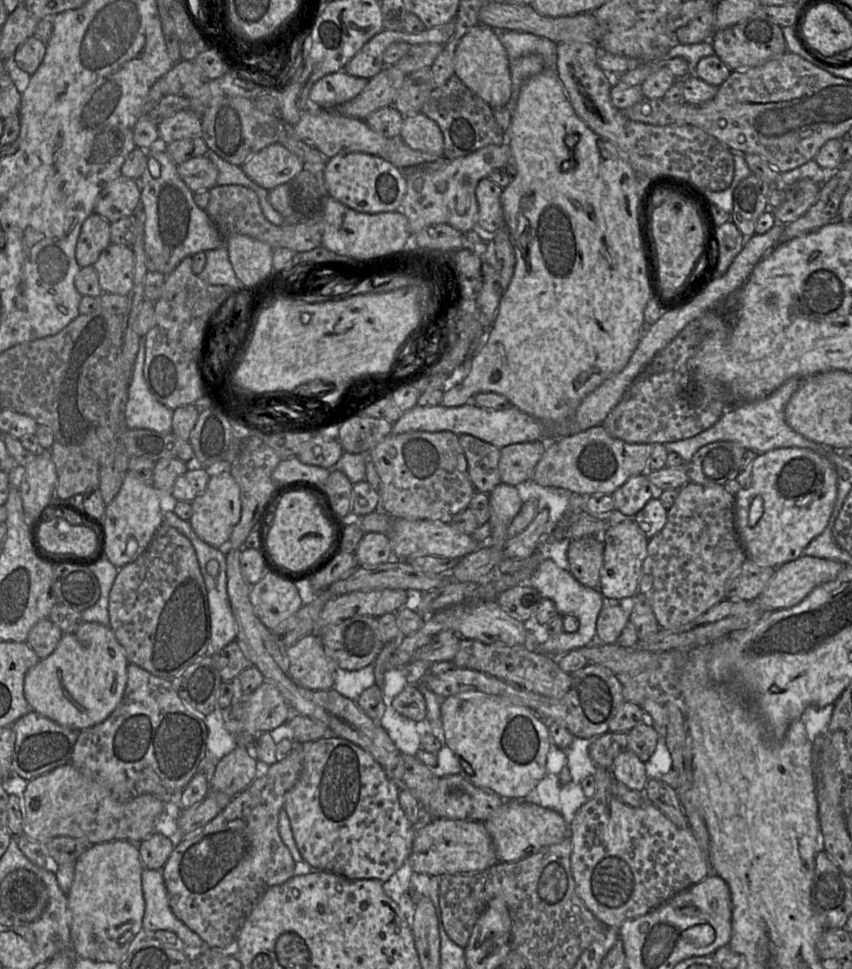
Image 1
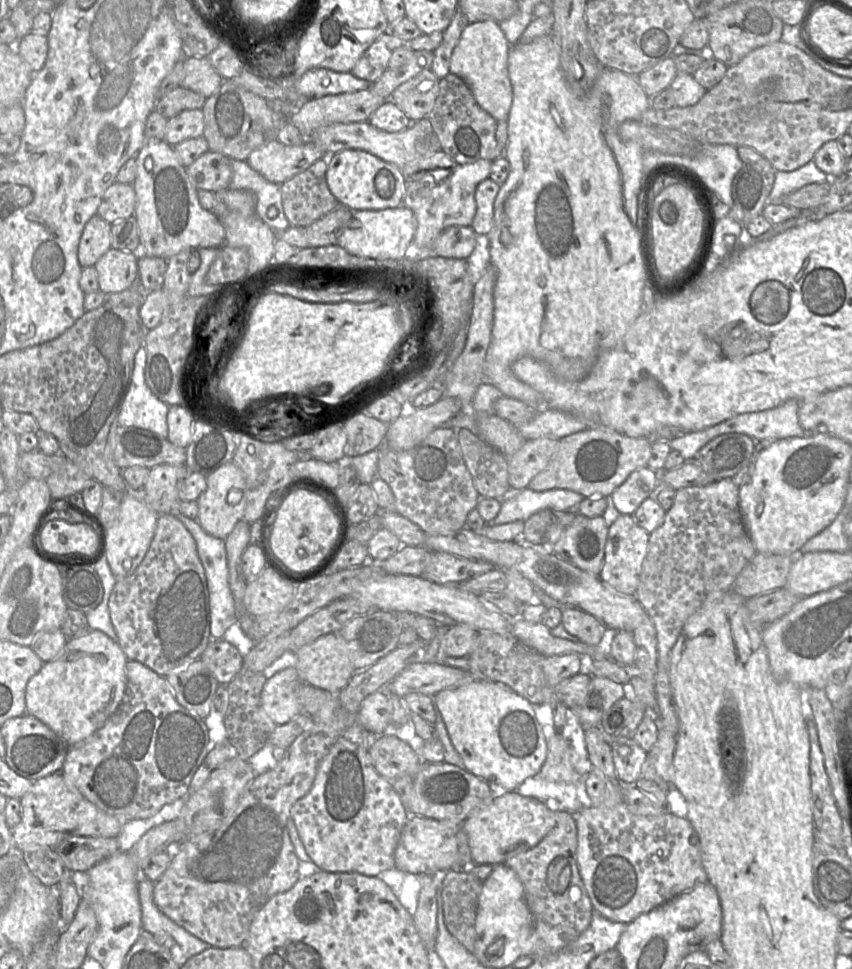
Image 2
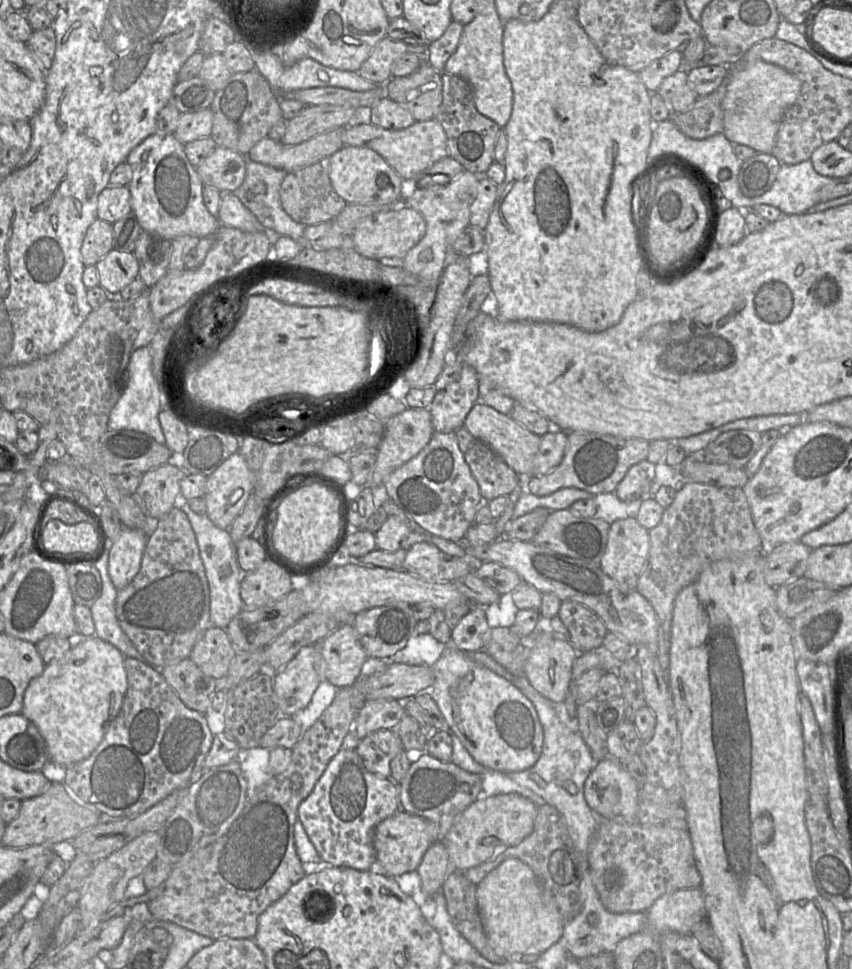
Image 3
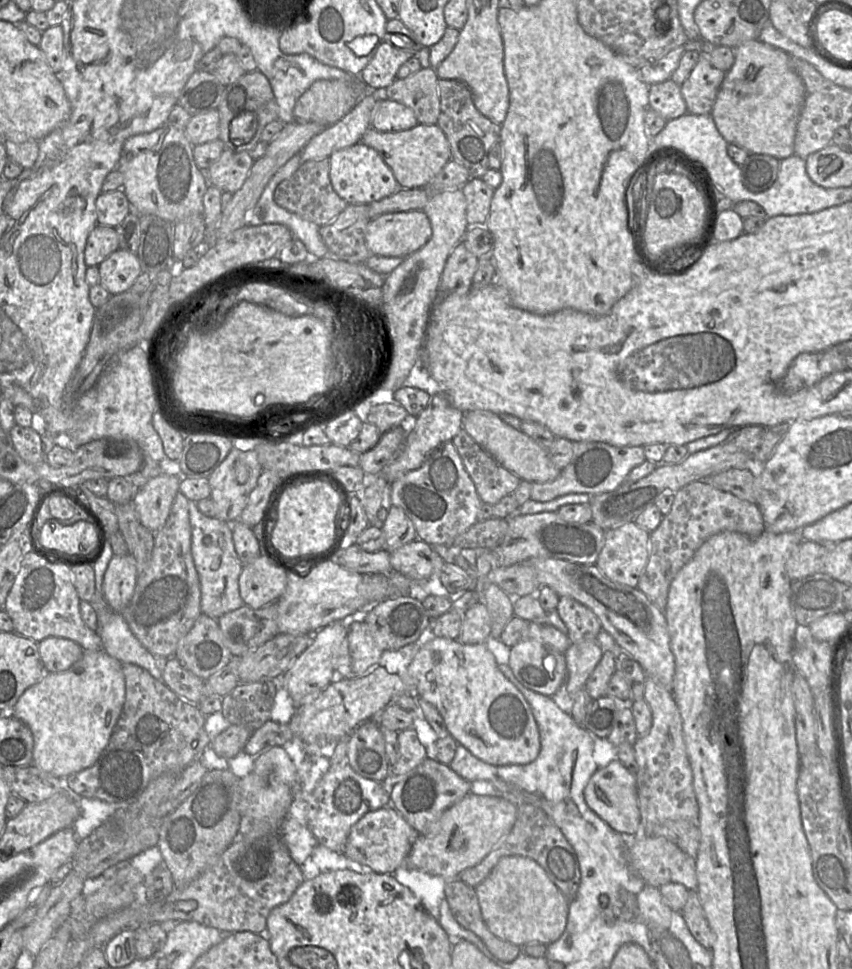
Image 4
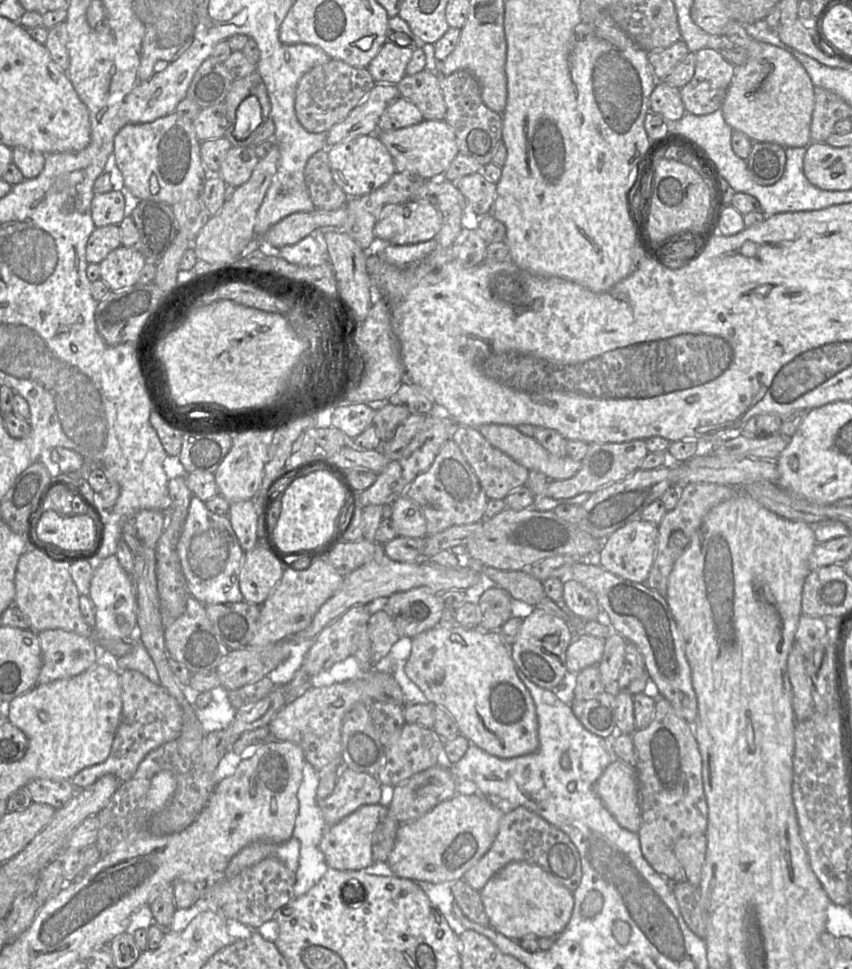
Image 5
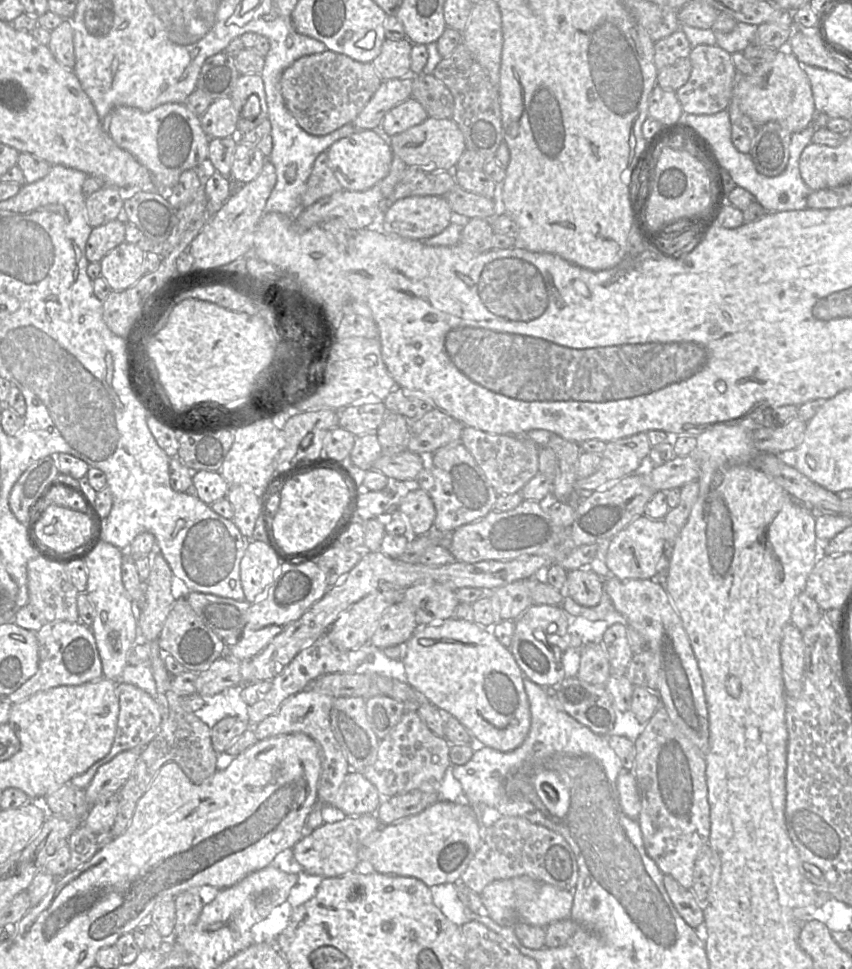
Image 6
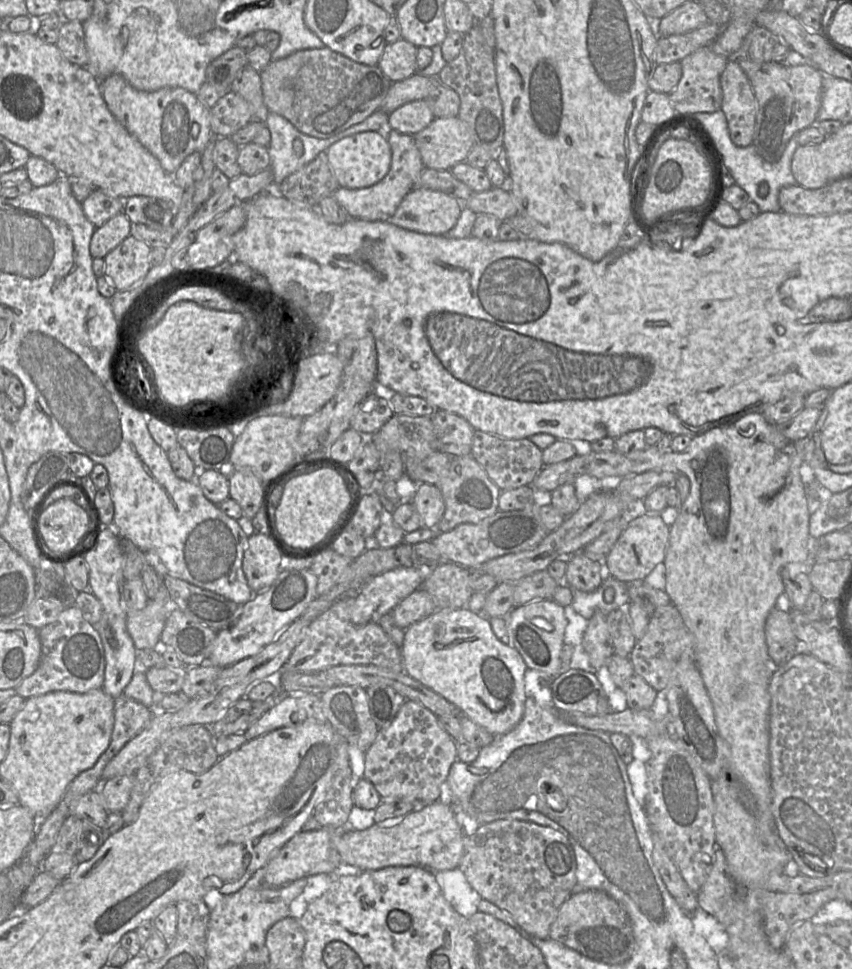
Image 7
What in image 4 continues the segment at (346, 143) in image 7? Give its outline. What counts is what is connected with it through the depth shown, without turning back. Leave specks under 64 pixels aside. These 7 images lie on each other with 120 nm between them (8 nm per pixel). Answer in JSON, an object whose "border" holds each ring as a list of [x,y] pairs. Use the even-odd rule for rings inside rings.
{"border":[[[362,142],[333,152],[329,159],[332,187],[350,205],[370,204],[391,196],[399,189],[392,170],[381,155]]]}

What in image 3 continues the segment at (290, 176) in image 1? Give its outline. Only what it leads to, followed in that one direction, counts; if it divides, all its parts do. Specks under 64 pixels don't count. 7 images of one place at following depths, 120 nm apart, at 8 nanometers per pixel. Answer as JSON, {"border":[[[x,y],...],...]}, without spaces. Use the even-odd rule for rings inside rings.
{"border":[[[334,128],[292,146],[265,137],[251,148],[247,157],[286,172],[297,171],[341,149],[344,146],[342,132],[343,128]]]}

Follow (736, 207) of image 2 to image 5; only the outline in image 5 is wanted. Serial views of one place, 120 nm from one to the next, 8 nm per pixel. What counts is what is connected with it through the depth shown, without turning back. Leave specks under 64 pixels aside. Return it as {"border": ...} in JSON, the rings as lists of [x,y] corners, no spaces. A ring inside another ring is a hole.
{"border":[[[753,142],[746,159],[751,178],[762,186],[776,183],[786,165],[786,148],[773,142]]]}

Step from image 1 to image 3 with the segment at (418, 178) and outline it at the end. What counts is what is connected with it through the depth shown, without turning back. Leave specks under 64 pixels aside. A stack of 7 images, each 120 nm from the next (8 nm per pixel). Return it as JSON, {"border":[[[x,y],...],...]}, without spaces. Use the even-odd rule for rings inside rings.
{"border":[[[464,169],[447,184],[407,189],[404,203],[423,215],[426,233],[404,257],[403,267],[406,270],[426,280],[440,280],[444,268],[449,265],[450,250],[453,249],[454,241],[470,225],[470,206],[477,195],[479,177]]]}

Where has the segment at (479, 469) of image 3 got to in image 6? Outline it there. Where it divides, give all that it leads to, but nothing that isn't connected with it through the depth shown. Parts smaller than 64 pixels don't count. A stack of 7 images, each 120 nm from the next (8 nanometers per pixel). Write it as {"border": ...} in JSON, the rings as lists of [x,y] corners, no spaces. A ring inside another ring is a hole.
{"border":[[[463,427],[461,443],[473,456],[498,496],[520,491],[539,473],[540,447],[527,437],[490,434],[472,427]]]}

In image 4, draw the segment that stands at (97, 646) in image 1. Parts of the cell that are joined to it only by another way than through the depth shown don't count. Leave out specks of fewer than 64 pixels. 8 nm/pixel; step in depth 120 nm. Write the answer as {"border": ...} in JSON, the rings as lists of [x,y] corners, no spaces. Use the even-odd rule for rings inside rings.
{"border":[[[104,649],[84,650],[81,659],[68,670],[45,672],[39,682],[22,693],[10,712],[13,717],[27,725],[32,733],[34,741],[32,765],[55,777],[68,777],[97,761],[107,746],[123,710],[126,684],[122,664]]]}

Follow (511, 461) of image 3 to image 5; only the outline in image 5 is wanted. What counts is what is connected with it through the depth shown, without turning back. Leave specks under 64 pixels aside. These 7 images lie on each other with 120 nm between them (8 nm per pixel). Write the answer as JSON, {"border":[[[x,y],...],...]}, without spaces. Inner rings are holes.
{"border":[[[487,424],[478,430],[495,448],[529,471],[542,472],[550,481],[572,478],[581,468],[581,461],[550,454],[534,437],[524,435],[516,427]]]}

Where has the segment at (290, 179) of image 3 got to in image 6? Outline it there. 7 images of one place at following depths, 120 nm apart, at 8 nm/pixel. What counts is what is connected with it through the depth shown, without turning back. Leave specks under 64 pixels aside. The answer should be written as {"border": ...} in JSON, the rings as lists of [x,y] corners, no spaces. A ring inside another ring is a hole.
{"border":[[[324,151],[314,161],[305,191],[301,196],[301,207],[309,207],[318,200],[342,190],[341,184],[329,165],[328,153]]]}

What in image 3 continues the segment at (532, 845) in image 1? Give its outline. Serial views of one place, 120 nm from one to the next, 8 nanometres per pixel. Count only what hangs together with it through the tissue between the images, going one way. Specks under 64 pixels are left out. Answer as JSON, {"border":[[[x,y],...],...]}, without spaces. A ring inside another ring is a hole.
{"border":[[[515,793],[479,797],[454,820],[443,840],[452,869],[465,871],[479,866],[492,859],[496,854],[505,851],[508,847],[518,845],[532,833],[536,815],[537,805]]]}

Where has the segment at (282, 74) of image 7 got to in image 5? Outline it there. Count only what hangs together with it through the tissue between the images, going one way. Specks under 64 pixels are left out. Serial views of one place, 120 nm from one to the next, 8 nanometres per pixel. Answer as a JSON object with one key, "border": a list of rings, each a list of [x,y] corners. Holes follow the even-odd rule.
{"border":[[[331,58],[328,62],[311,68],[300,78],[295,92],[297,119],[310,133],[327,133],[365,99],[375,84],[367,68],[353,67]]]}

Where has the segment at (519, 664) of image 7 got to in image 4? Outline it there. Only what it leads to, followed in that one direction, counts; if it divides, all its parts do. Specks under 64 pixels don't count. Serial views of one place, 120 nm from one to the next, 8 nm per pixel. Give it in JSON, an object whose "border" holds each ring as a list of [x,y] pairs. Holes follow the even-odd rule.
{"border":[[[433,637],[416,653],[407,672],[416,680],[418,695],[440,712],[448,733],[477,758],[493,765],[510,765],[528,764],[538,757],[540,735],[532,707],[519,688],[501,672],[485,642],[463,644],[458,639]]]}

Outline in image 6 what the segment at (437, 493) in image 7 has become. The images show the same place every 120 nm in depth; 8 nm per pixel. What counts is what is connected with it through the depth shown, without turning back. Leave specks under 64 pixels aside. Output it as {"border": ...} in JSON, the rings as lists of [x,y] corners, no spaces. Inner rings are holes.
{"border":[[[412,488],[400,501],[399,510],[405,516],[411,535],[432,531],[436,510],[430,496],[421,488]]]}

